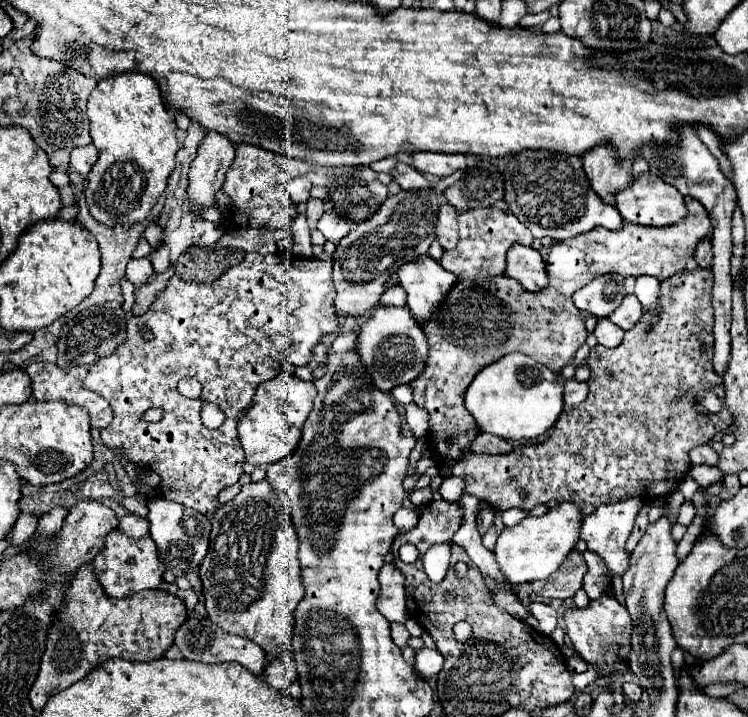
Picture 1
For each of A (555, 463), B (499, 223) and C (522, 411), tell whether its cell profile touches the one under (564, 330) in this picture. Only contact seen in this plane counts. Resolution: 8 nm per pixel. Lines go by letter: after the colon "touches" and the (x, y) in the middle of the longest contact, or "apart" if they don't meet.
A: touches (458, 461)
B: touches (469, 280)
C: touches (493, 363)

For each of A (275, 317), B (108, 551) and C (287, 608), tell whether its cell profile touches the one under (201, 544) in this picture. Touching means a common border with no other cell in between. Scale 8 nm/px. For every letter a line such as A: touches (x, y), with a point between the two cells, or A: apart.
A: touches (183, 505)
B: touches (154, 543)
C: touches (209, 541)

